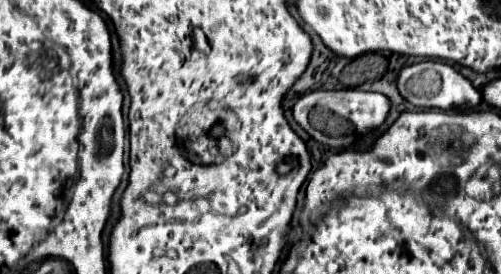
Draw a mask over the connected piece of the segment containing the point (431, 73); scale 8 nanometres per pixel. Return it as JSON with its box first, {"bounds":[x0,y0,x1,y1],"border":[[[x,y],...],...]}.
{"bounds":[397,61,483,111],"border":[[[421,61],[417,65],[405,67],[399,73],[397,89],[409,103],[413,103],[415,107],[423,107],[423,109],[447,111],[447,109],[455,107],[455,109],[465,111],[465,109],[477,107],[483,101],[481,93],[471,85],[469,79],[465,79],[459,71],[455,71],[451,65],[441,63],[441,61]]]}

